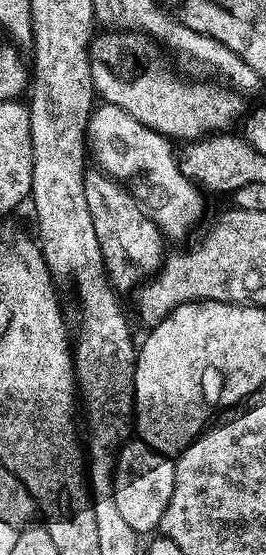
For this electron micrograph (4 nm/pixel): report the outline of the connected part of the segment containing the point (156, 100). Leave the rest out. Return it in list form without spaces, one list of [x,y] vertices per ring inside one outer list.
[[[112,30],[105,35],[108,36],[96,35],[90,46],[92,86],[102,103],[121,106],[121,110],[133,114],[137,122],[175,142],[194,142],[212,134],[226,133],[223,131],[234,122],[235,116],[244,115],[238,98],[234,96],[236,93],[230,87],[219,82],[206,84],[203,80],[184,78],[171,68],[172,73],[162,68],[147,53],[142,35]]]

